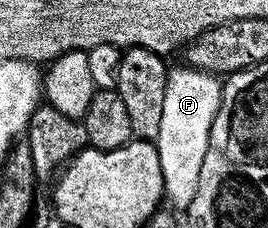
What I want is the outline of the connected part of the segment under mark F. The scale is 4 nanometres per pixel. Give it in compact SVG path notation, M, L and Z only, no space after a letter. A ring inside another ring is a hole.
M171 67L166 77L164 115L160 122L160 134L156 141L156 147L160 154L160 170L164 174L164 200L174 210L189 209L192 198L196 198L196 186L200 186L200 166L204 166L204 154L208 150L212 122L220 110L223 86L223 81L217 75L201 72L198 68L181 67Z

